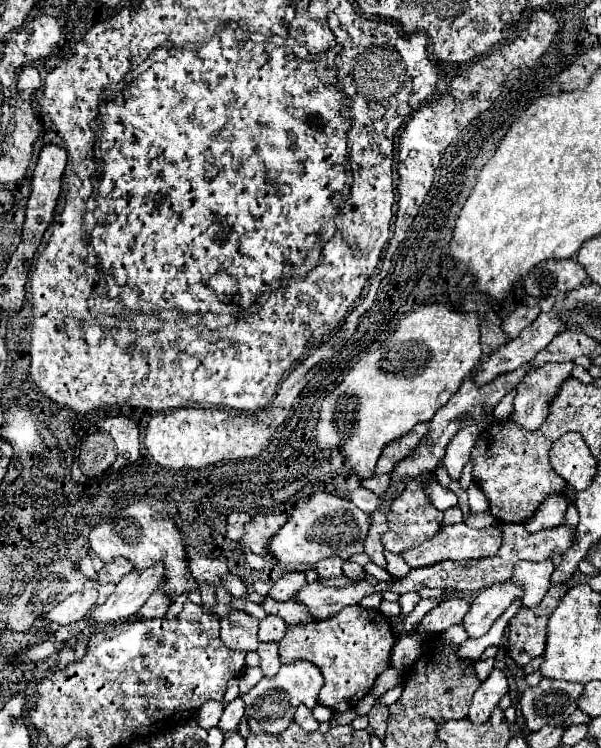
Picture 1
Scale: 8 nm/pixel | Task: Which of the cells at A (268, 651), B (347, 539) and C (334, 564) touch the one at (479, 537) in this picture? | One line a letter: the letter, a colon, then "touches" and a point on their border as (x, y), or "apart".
A: apart
B: apart
C: apart

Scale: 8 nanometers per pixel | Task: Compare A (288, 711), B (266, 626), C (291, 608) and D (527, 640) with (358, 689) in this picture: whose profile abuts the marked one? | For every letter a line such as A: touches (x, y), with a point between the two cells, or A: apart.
A: touches (315, 666)
B: touches (283, 635)
C: touches (302, 625)
D: apart

